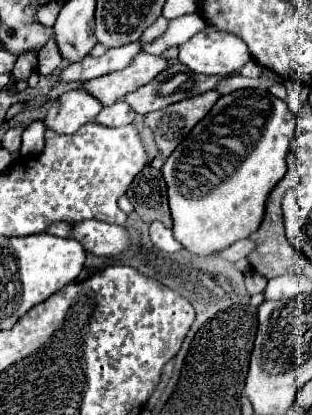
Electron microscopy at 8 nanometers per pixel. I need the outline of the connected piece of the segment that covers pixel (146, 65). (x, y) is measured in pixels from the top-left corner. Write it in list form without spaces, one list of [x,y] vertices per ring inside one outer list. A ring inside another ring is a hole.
[[[143,51],[143,55],[139,55],[139,59],[131,63],[131,67],[91,79],[83,83],[83,87],[87,87],[87,91],[91,91],[91,95],[95,95],[103,105],[111,105],[117,99],[125,97],[127,93],[137,91],[139,87],[151,83],[151,79],[155,79],[167,67],[169,67],[167,59]]]

